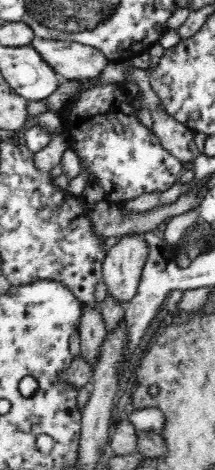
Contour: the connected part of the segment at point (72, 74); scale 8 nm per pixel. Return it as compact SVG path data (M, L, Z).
M32 38L28 45L58 74L69 80L90 80L98 77L109 63L107 57L95 47L73 41Z

